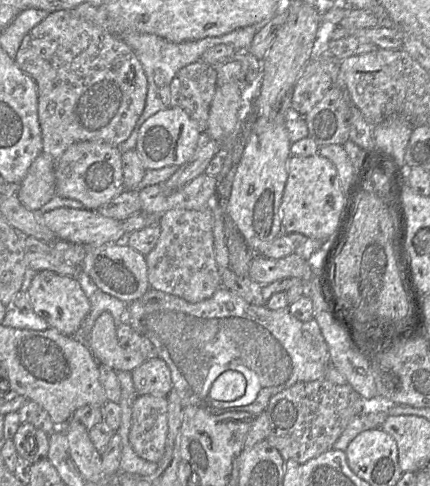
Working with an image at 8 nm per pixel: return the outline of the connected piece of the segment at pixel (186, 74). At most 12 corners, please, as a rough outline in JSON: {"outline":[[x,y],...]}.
{"outline":[[215,65],[180,69],[170,107],[182,108],[206,132],[217,90]]}

